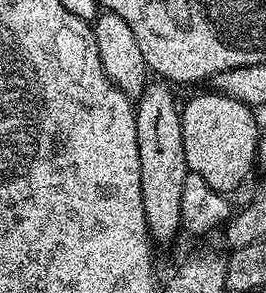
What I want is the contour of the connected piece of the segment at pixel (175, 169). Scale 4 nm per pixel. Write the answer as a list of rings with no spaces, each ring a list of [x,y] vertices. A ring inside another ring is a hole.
[[[149,82],[135,104],[142,209],[148,231],[157,244],[168,243],[176,234],[181,234],[182,185],[189,173],[182,145],[181,108],[178,103],[176,107],[176,99],[171,90],[173,88],[167,82]]]

